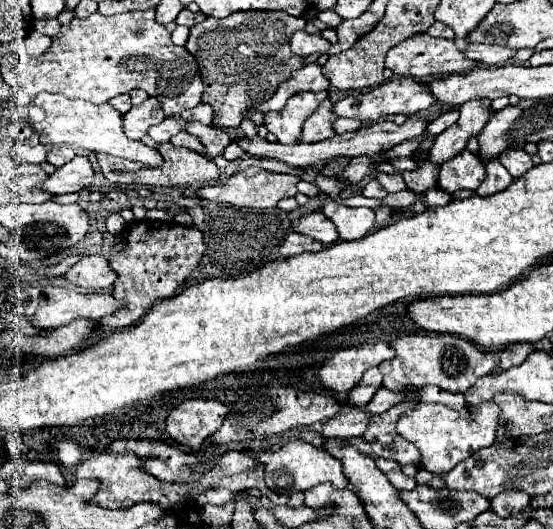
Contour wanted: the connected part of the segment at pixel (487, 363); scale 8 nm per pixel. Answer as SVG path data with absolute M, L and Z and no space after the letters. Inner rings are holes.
M411 334L405 338L399 338L397 342L391 344L395 350L395 358L381 362L379 370L383 374L383 388L401 392L407 386L413 388L423 388L427 384L439 386L449 392L465 392L477 378L489 374L493 368L511 368L519 366L525 362L527 354L533 352L533 346L521 344L521 346L511 346L499 352L485 352L469 344L465 338L453 336L453 334Z

